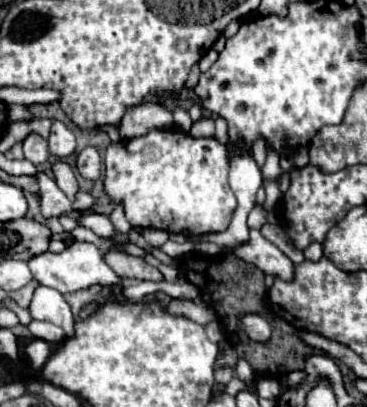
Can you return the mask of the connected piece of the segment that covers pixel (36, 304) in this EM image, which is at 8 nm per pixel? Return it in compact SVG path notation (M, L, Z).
M39 285L35 289L35 293L33 293L33 299L31 299L31 305L29 305L29 313L37 321L49 321L49 323L55 323L55 325L63 327L67 337L75 335L71 305L67 303L65 295L59 293L57 289Z

